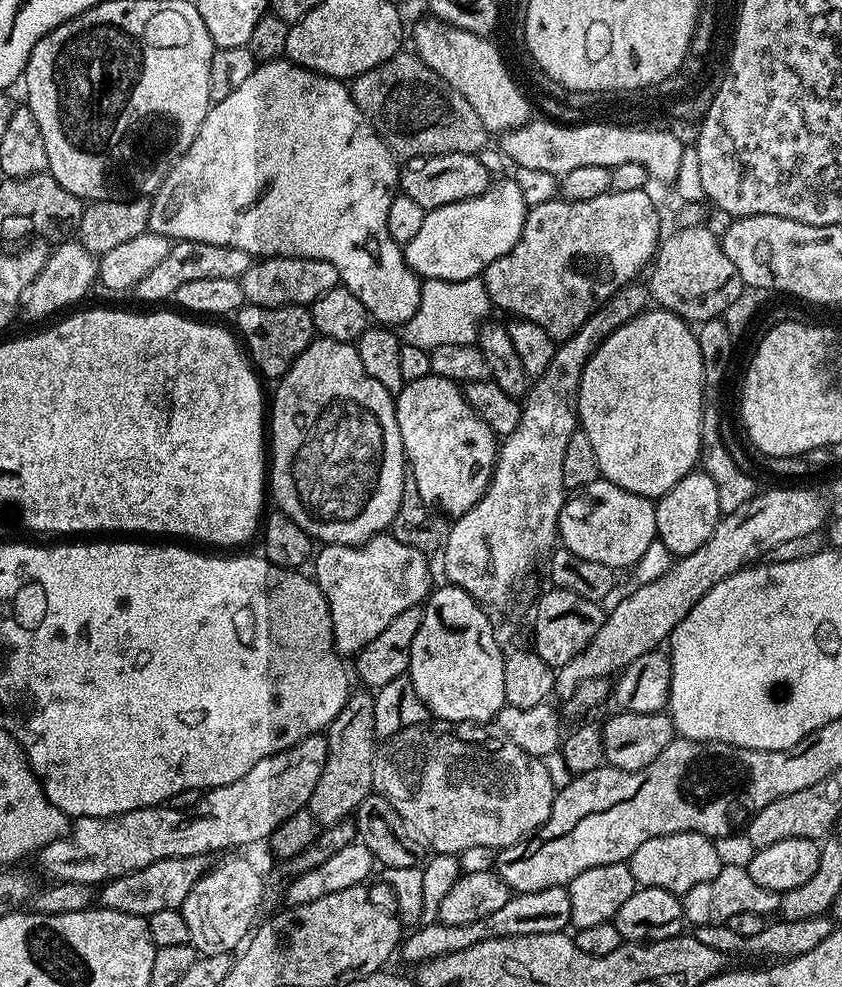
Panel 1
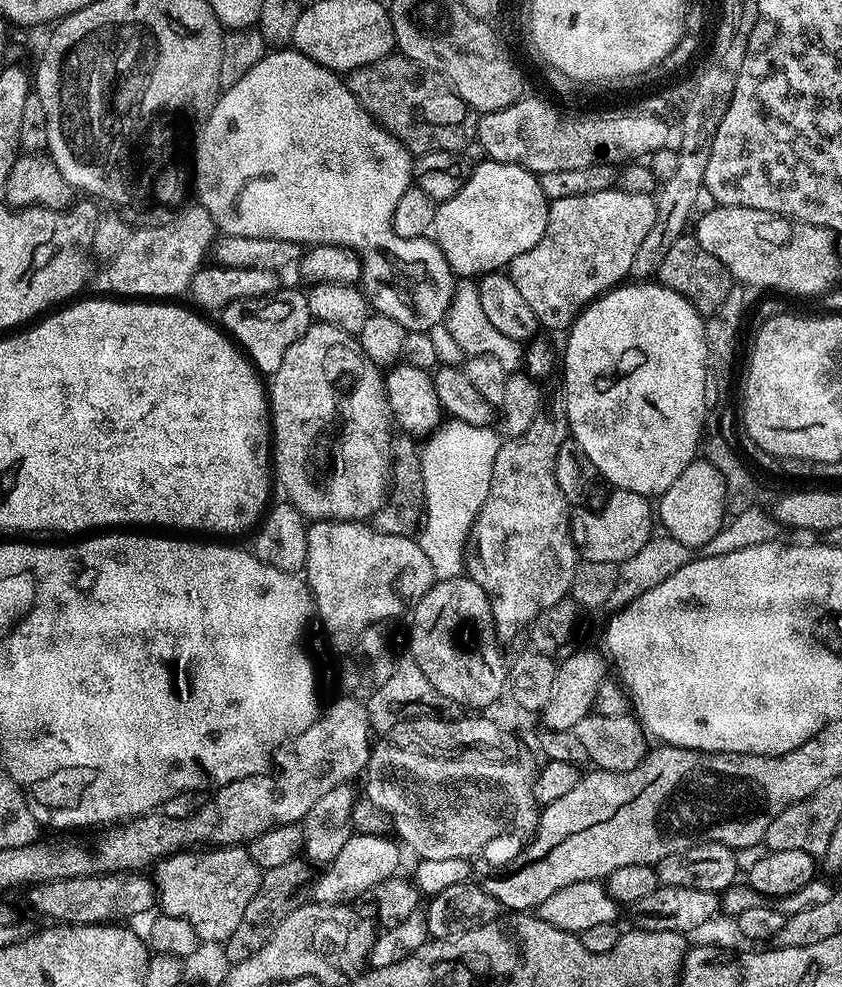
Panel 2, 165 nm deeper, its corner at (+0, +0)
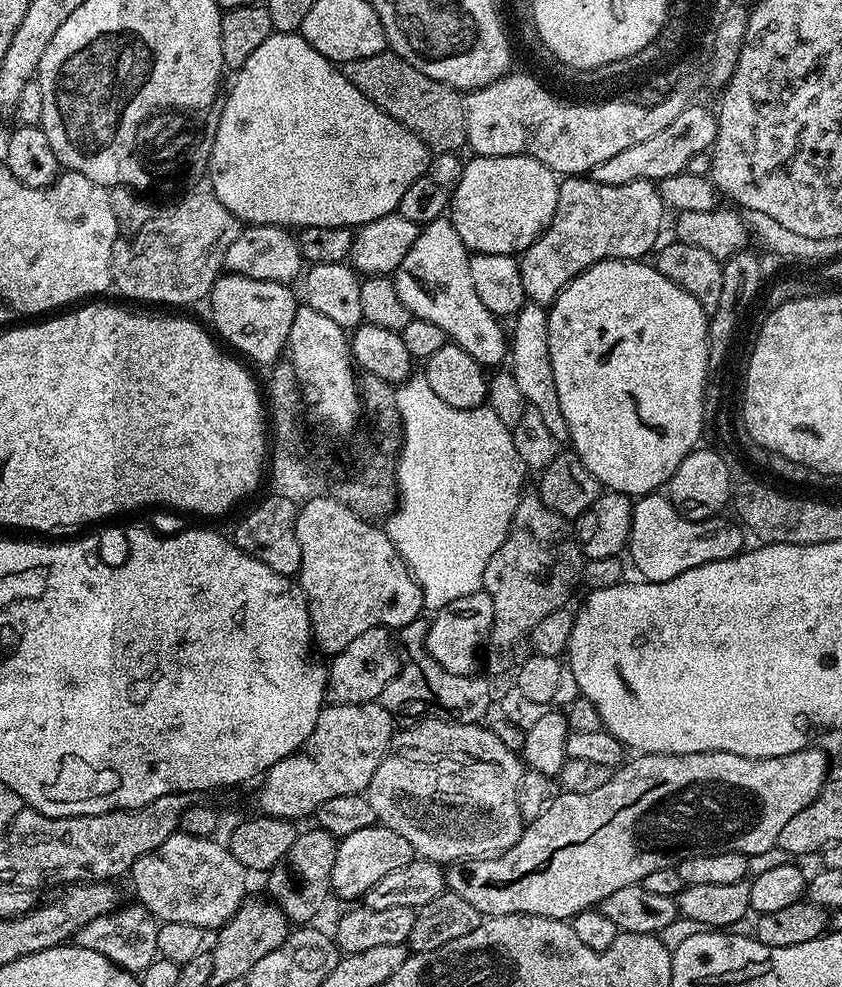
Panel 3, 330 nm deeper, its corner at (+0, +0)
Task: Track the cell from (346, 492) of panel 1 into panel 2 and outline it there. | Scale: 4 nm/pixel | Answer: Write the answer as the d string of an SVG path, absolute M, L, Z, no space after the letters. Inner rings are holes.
M313 322L294 346L286 354L282 366L270 376L270 460L274 465L274 478L280 482L288 494L287 499L309 521L318 520L355 520L367 521L384 504L388 496L388 479L392 476L392 428L394 417L388 405L388 390L381 369L376 367L362 350L359 339L353 333L338 326Z

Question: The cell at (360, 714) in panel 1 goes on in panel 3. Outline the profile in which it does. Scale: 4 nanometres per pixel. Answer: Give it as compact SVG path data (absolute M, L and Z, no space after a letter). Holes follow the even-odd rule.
M313 827L311 831L301 831L294 846L290 846L287 856L266 876L268 888L272 891L271 899L296 926L304 926L315 921L312 919L323 910L324 903L330 900L332 890L330 870L334 870L337 837L318 827Z

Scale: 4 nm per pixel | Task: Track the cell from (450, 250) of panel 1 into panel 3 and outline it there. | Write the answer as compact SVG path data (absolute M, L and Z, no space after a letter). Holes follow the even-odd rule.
M473 155L464 165L462 178L450 192L450 222L458 230L458 238L475 254L522 254L550 226L558 206L560 180L533 156L477 156Z

